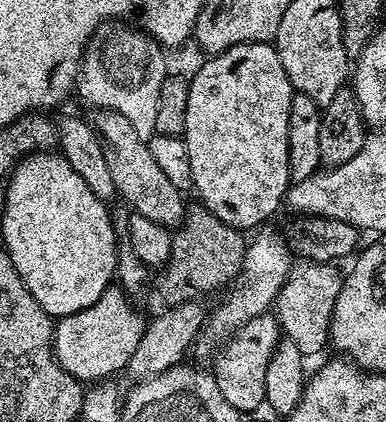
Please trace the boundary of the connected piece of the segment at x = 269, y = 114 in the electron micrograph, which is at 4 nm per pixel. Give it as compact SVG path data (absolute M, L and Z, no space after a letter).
M248 42L224 50L222 54L214 54L204 59L205 63L197 70L197 75L190 77L189 93L187 95L186 128L183 135L187 144L187 156L191 160L191 176L193 190L201 197L200 205L210 210L219 220L236 230L249 232L252 226L265 222L286 201L289 193L289 145L287 144L287 124L291 120L291 100L295 93L291 80L287 80L287 72L277 55L276 45L267 42Z

